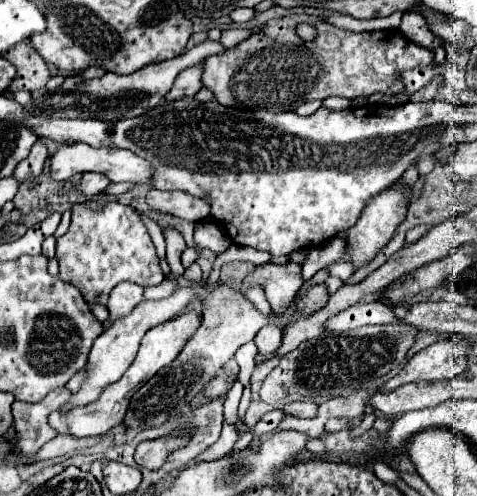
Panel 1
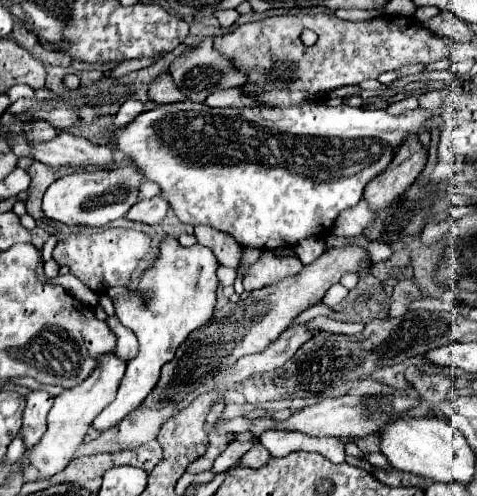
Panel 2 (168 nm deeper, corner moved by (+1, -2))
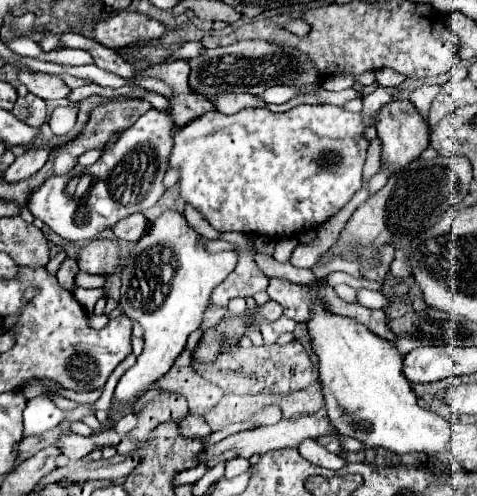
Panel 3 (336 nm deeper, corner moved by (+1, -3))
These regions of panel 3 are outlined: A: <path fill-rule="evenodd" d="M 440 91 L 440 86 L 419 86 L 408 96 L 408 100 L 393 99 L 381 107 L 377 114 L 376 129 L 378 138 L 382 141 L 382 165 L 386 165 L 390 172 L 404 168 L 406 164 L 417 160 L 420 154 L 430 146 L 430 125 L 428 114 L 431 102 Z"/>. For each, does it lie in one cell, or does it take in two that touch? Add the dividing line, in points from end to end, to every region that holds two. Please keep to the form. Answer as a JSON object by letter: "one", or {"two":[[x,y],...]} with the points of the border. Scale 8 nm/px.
{"A":{"two":[[408,100],[417,110],[426,120]]}}

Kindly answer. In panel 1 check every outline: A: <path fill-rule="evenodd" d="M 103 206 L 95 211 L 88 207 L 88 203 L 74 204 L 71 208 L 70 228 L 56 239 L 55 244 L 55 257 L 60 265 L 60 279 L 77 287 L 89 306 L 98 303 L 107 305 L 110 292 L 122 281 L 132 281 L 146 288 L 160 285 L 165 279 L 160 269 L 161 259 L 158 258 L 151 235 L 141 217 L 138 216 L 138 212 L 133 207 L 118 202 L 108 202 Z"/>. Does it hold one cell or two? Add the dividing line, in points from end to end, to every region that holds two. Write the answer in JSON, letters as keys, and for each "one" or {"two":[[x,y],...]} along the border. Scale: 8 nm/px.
{"A":"one"}

